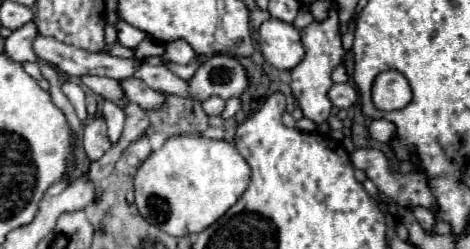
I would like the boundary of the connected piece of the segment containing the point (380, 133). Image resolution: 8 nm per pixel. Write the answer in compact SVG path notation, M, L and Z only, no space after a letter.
M386 119L372 121L368 129L370 129L370 137L376 139L376 141L380 141L380 143L388 143L394 137L394 131L396 131L394 125L390 121L386 121Z

